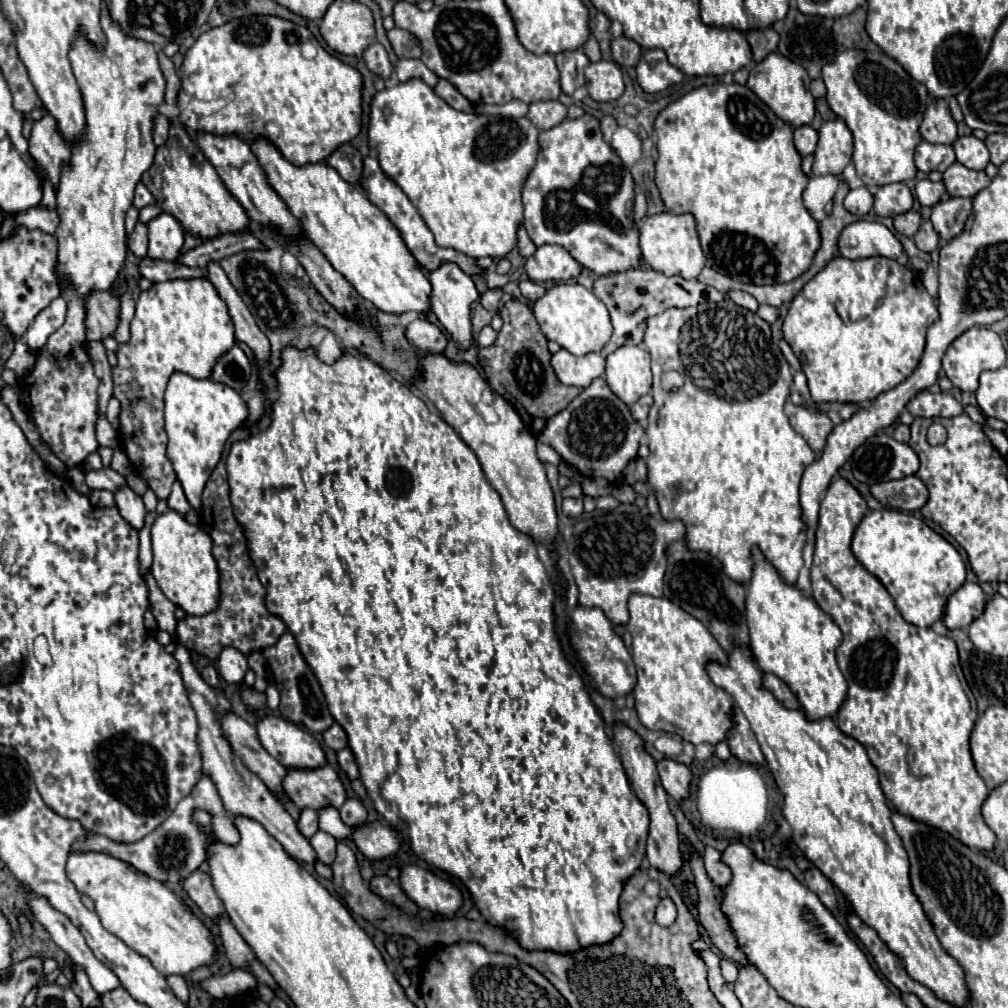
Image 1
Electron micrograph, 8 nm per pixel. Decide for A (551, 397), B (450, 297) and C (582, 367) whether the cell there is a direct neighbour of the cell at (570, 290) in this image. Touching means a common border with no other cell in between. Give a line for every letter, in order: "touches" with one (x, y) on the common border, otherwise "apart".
A: touches (538, 325)
B: apart
C: touches (579, 355)

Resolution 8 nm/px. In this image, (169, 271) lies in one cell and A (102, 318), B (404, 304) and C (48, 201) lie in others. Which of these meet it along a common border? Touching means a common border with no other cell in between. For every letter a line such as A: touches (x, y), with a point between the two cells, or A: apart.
A: apart
B: apart
C: apart

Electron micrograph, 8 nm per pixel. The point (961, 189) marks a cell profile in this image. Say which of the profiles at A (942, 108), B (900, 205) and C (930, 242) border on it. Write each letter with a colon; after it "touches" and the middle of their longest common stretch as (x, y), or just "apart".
A: apart
B: apart
C: apart

